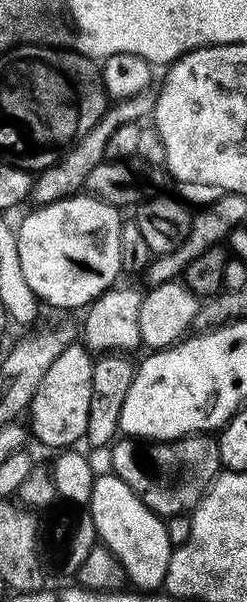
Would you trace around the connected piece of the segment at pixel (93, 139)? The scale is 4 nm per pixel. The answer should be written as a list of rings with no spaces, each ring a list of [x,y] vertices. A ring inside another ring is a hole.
[[[149,89],[144,92],[136,92],[136,96],[128,96],[124,100],[107,105],[100,121],[92,124],[92,128],[88,128],[88,132],[84,132],[80,141],[75,142],[61,158],[57,158],[52,165],[41,170],[35,177],[34,187],[30,189],[29,201],[34,202],[35,207],[40,207],[65,198],[73,198],[85,187],[88,176],[96,169],[96,164],[107,161],[108,139],[115,134],[116,128],[124,128],[124,124],[141,123],[143,120],[149,119],[154,112],[155,97],[155,91]]]

